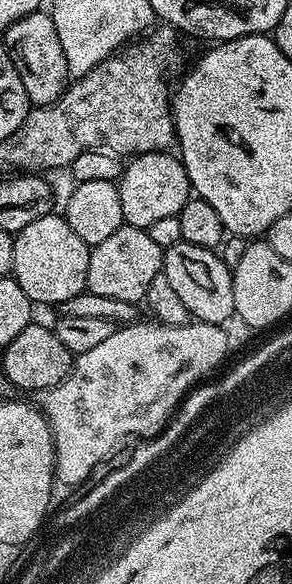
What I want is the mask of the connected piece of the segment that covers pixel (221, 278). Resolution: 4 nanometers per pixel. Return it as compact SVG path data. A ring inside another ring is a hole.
M179 242L163 251L163 273L167 281L171 284L171 289L175 289L175 294L183 300L183 305L187 305L190 316L194 320L202 323L216 323L218 325L228 324L228 319L234 318L235 293L233 292L233 273L231 268L221 260L220 254L214 248L191 245L187 242Z

